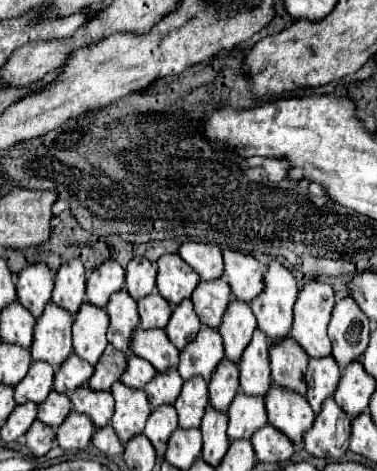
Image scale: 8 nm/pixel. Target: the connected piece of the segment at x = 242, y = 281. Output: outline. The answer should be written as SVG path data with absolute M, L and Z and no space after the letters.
M224 248L222 254L224 254L224 266L226 266L224 274L232 288L232 294L238 300L252 302L258 296L258 292L262 292L264 288L262 284L264 266L254 256L242 254L230 248Z

